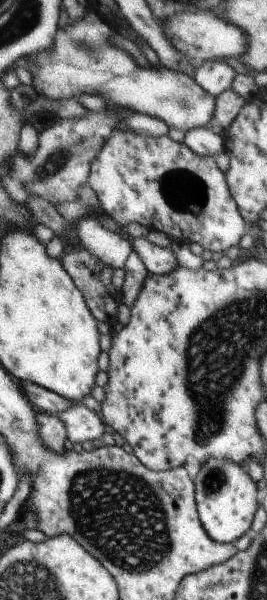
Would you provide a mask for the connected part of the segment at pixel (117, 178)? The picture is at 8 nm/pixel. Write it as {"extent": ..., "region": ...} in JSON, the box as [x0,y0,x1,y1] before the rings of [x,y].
{"extent":[85,129,248,257],"region":[[[114,129],[91,160],[85,185],[93,190],[101,209],[122,226],[139,223],[149,231],[165,233],[171,242],[195,242],[207,256],[217,257],[229,247],[238,247],[241,237],[247,232],[248,225],[239,215],[224,173],[215,166],[214,158],[195,155],[184,143],[177,143],[167,135],[152,138],[134,134],[131,130]]]}

